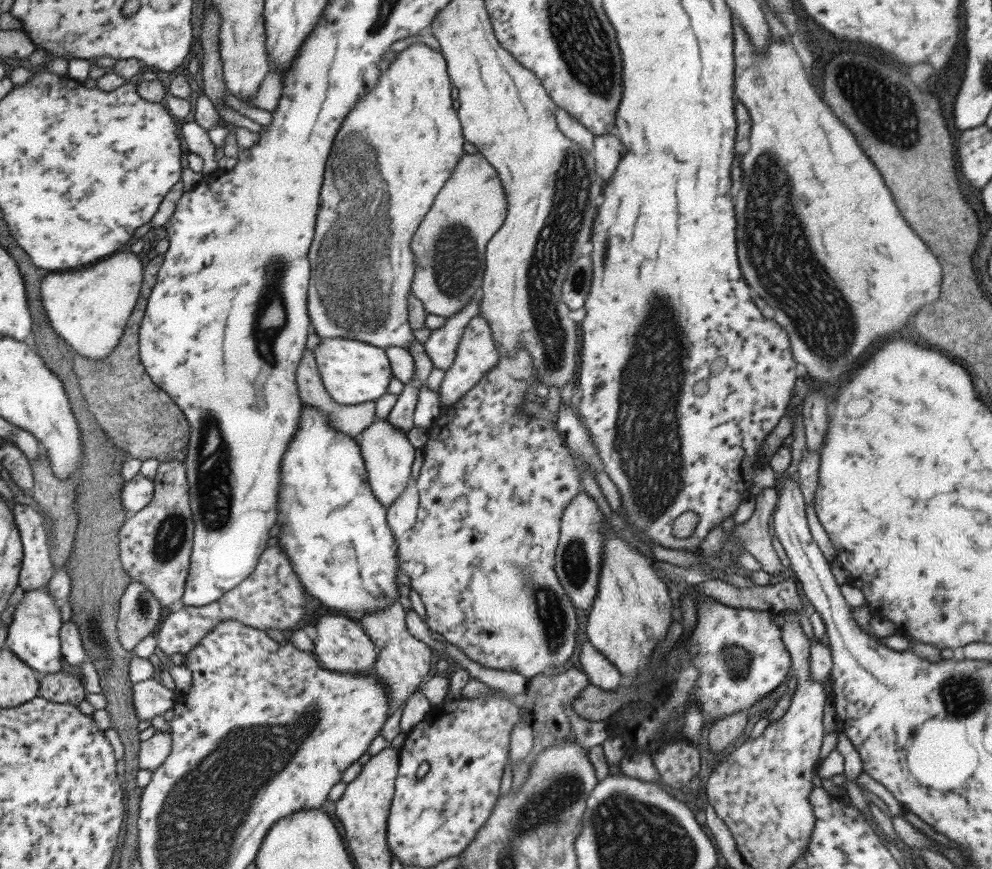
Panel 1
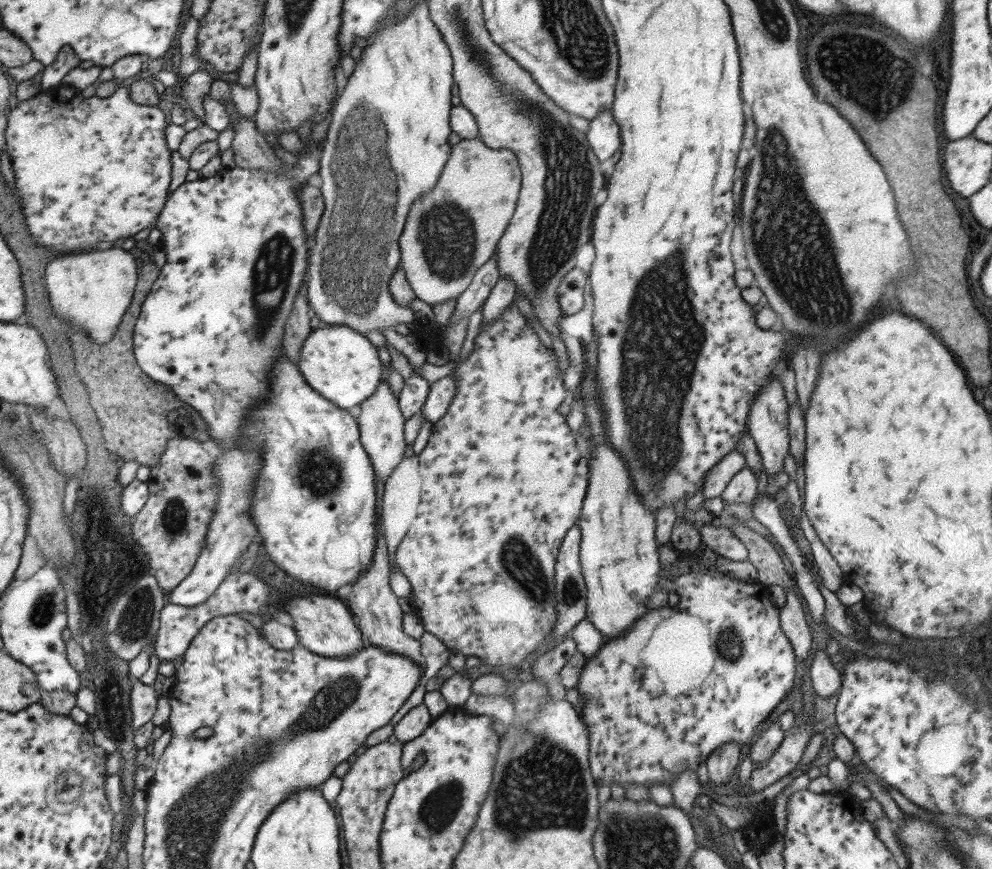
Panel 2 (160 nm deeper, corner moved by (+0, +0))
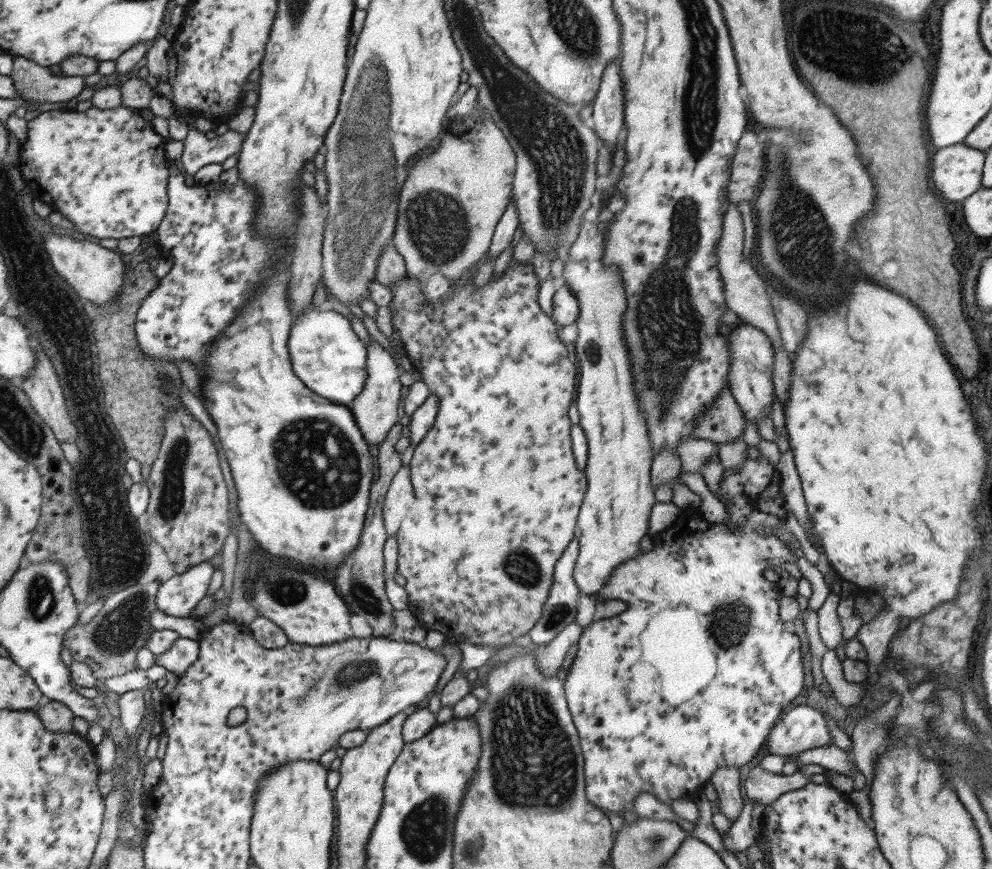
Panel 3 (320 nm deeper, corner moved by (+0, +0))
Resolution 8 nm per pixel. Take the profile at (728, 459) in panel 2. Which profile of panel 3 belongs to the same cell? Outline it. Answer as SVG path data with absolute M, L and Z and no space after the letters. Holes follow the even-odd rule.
M680 436L675 446L675 453L681 461L680 469L685 472L700 472L705 461L717 455L717 446L707 439L696 439L689 436Z

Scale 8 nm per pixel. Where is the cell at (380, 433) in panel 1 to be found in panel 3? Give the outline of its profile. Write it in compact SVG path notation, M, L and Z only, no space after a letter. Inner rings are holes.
M375 340L369 346L365 346L365 349L367 376L362 391L349 403L348 409L351 411L353 420L365 442L378 446L399 419L397 408L399 408L399 390L401 386L399 375L401 372L398 371L390 352L387 352L387 349L383 348L381 344L377 344Z

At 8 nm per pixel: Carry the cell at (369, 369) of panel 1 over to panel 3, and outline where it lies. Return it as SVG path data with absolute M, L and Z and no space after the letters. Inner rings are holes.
M312 303L300 312L291 324L287 340L293 374L315 392L332 403L349 406L362 391L366 373L366 349L355 336L347 318L327 306L316 308Z

